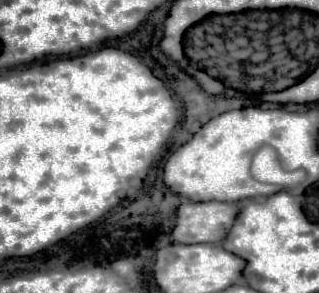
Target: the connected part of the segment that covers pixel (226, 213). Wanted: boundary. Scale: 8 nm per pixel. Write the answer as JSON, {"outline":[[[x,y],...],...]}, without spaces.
{"outline":[[[181,201],[175,213],[175,227],[171,229],[171,239],[173,243],[219,243],[227,229],[231,227],[235,215],[239,211],[239,205],[235,203],[219,203],[219,201],[209,201],[209,203],[189,203]]]}

